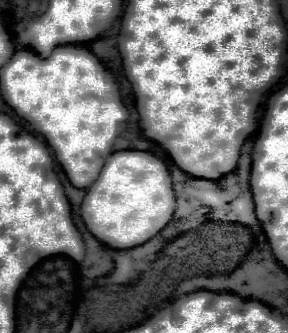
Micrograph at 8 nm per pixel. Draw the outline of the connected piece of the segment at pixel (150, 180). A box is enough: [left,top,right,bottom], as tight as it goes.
[80,152,174,250]

